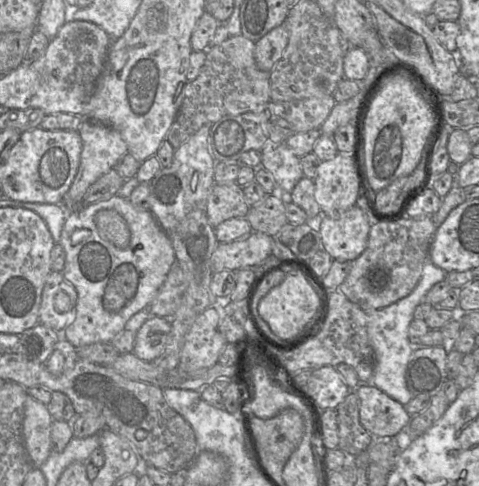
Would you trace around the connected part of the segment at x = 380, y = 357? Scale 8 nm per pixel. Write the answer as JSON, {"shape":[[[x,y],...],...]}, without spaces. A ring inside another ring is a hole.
{"shape":[[[428,257],[418,284],[408,296],[384,308],[366,310],[367,333],[376,358],[376,366],[371,383],[402,405],[406,405],[413,398],[406,382],[406,369],[414,350],[408,338],[409,325],[414,319],[413,314],[416,307],[425,302],[425,296],[428,291],[436,283],[443,281],[447,273],[436,266]]]}

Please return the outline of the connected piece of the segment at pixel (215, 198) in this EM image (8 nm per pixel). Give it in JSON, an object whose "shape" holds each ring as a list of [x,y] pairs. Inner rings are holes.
{"shape":[[[237,182],[215,183],[212,186],[207,198],[206,215],[213,228],[230,218],[246,217],[249,209],[243,188]]]}

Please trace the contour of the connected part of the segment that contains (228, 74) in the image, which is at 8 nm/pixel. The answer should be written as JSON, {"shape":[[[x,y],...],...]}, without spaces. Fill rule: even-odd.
{"shape":[[[242,34],[209,46],[199,75],[183,87],[183,98],[165,139],[174,149],[182,145],[203,125],[213,124],[225,115],[240,115],[271,100],[270,71],[260,70],[254,58],[255,42]]]}

